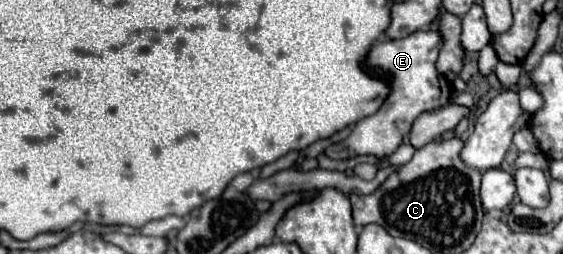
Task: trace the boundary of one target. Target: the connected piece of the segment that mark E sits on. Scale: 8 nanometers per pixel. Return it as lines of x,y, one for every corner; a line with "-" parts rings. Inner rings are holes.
415,31
405,39
375,43
369,49
361,67
377,77
387,79
389,95
375,115
357,121
349,137
343,143
329,145
325,149
325,155
331,159
349,159
357,155
387,157
395,153
395,149
401,145
405,133
409,133
411,123
415,121
417,115
449,103
453,85
435,71
435,61
437,61
441,43
443,39
437,31

